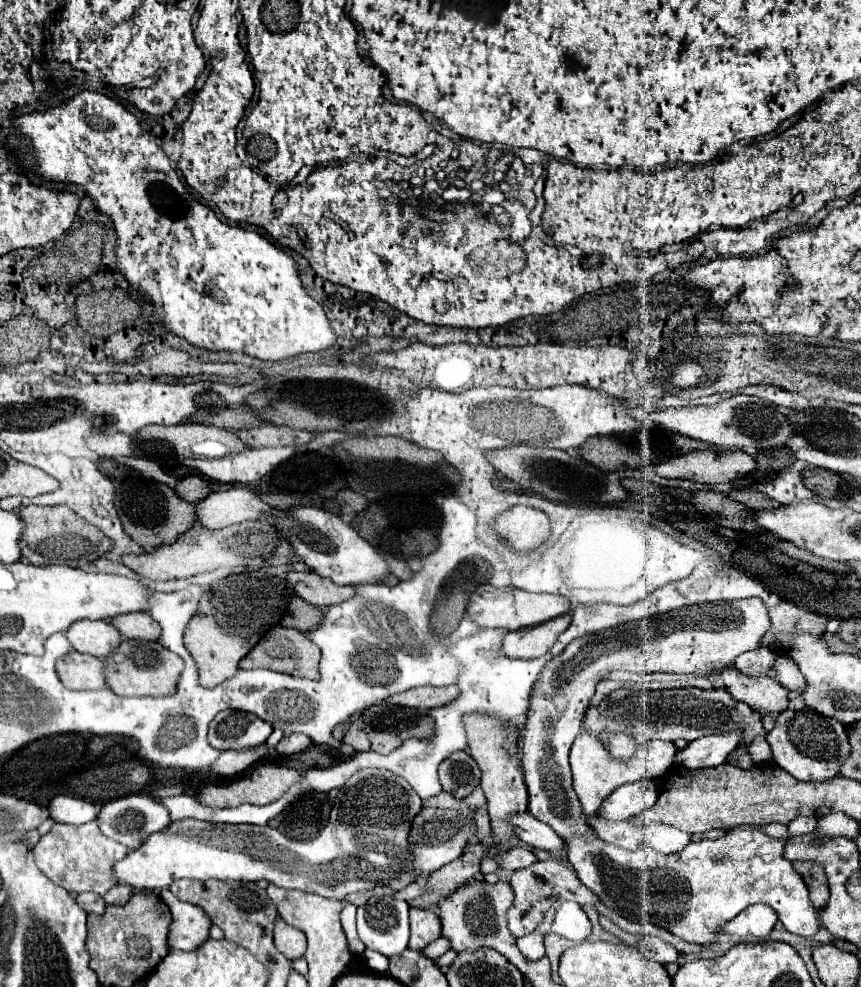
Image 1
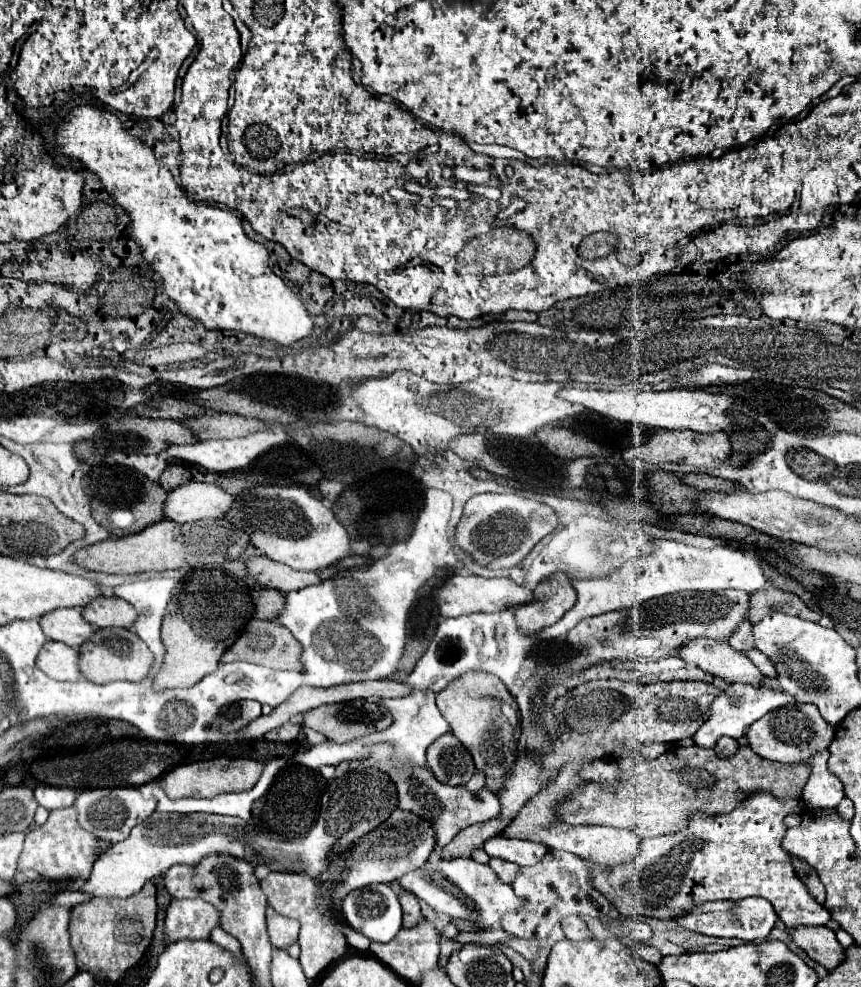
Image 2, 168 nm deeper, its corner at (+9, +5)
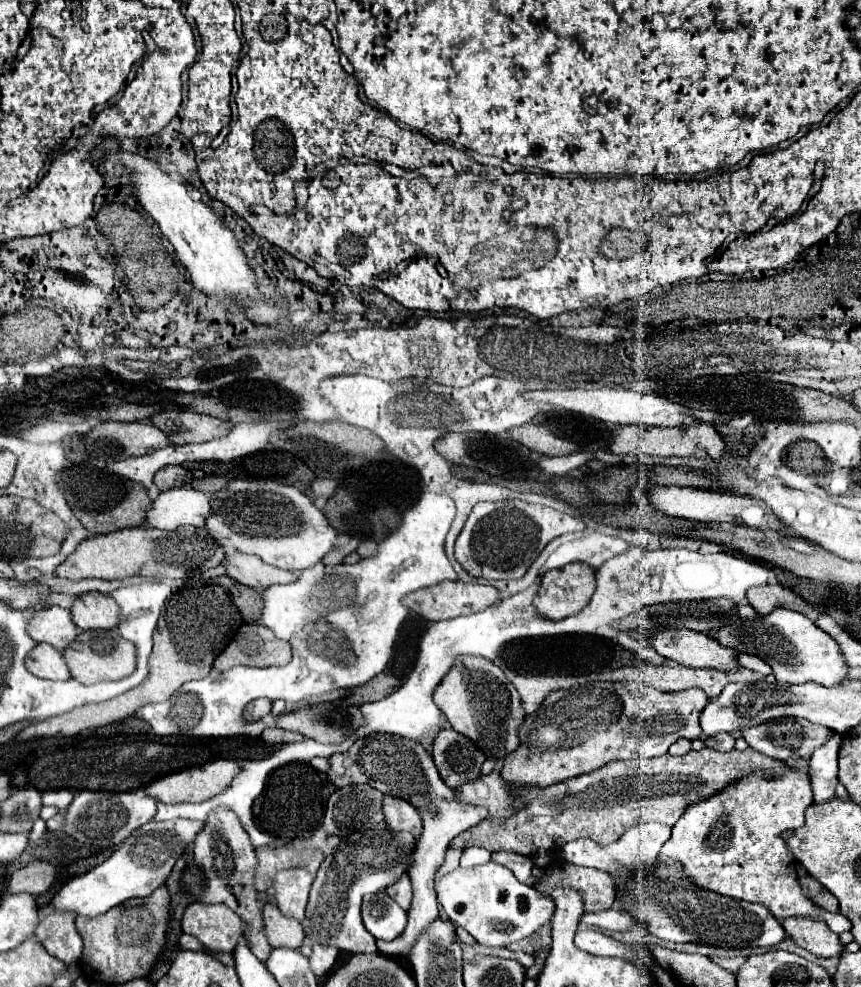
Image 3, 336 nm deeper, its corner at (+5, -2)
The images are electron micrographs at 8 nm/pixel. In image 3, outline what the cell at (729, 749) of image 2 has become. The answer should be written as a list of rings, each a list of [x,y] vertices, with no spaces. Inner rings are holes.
[[[719,732],[713,738],[703,738],[703,742],[705,742],[705,746],[721,750],[721,752],[733,750],[733,746],[735,746],[735,738],[731,734],[725,734],[725,732]]]

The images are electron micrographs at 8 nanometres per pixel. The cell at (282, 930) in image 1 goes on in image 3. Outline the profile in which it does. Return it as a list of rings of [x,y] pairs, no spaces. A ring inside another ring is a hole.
[[[267,902],[263,906],[263,916],[265,916],[265,934],[271,948],[279,948],[279,946],[299,948],[301,946],[305,938],[305,930],[295,918],[281,914],[281,910],[277,910],[273,902]]]

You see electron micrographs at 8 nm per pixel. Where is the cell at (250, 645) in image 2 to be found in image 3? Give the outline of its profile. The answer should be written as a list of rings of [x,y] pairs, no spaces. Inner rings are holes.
[[[243,624],[235,638],[227,644],[227,648],[215,658],[213,666],[217,670],[229,670],[237,664],[243,664],[243,666],[283,666],[287,664],[291,658],[291,646],[279,638],[275,638],[273,630],[261,626],[261,624]]]

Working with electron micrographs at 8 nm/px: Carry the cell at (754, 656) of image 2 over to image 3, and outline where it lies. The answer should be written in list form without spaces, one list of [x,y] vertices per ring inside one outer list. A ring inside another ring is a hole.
[[[739,654],[739,656],[737,656],[737,662],[739,662],[739,666],[749,668],[749,670],[753,670],[753,672],[761,672],[761,674],[765,674],[765,676],[771,674],[769,666],[767,666],[761,658],[757,658],[757,656],[753,656],[753,654]]]

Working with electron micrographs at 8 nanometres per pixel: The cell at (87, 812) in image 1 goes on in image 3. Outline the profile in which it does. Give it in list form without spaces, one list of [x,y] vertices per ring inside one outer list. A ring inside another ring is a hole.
[[[47,790],[43,792],[43,804],[57,806],[61,812],[71,804],[73,792],[71,790]]]

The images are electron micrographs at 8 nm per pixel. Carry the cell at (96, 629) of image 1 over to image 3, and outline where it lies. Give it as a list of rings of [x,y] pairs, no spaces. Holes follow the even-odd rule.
[[[45,606],[35,610],[33,618],[27,622],[27,632],[35,642],[47,642],[57,650],[65,650],[81,630],[71,622],[69,610]]]

